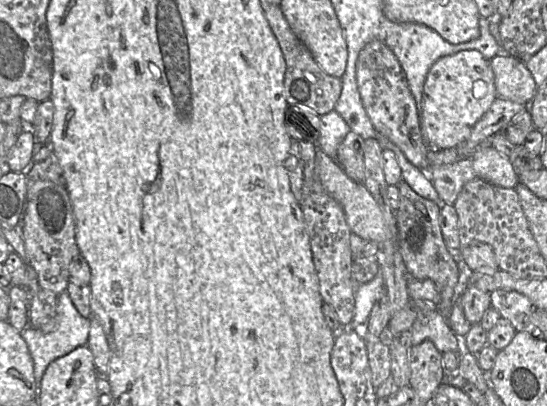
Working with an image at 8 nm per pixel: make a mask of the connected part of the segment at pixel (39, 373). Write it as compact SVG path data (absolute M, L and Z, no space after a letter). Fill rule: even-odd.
M67 291L57 296L56 328L54 331L44 333L30 325L24 328L20 334L26 342L34 361L34 376L37 385L43 378L48 365L59 357L62 357L79 346L88 345L90 331L90 319L80 315L72 303Z

